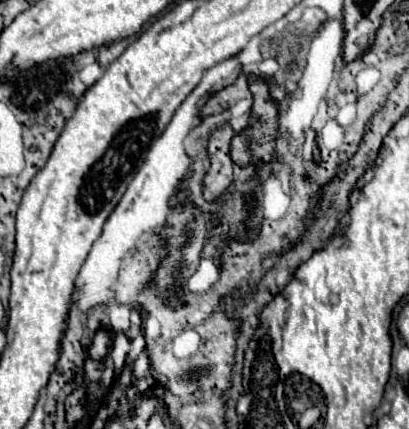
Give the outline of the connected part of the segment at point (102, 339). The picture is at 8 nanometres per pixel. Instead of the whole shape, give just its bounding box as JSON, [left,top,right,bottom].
[88,331,110,363]

